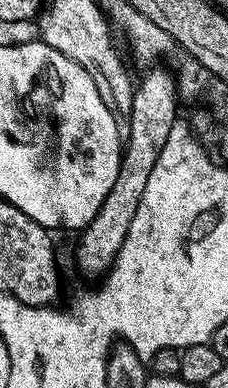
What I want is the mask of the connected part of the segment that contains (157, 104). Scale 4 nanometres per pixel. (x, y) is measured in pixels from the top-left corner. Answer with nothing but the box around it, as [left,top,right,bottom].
[77,65,179,277]

